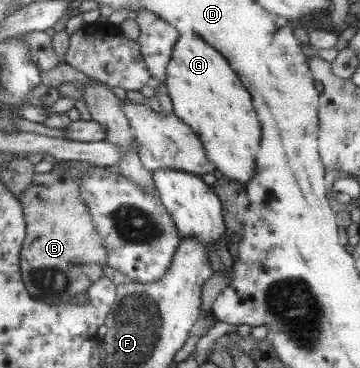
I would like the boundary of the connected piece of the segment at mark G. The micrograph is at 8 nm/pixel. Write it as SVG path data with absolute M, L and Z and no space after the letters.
M194 32L182 34L167 67L166 92L173 101L173 113L187 123L204 142L208 157L226 177L247 185L255 177L257 155L261 149L263 124L254 99L227 56Z

